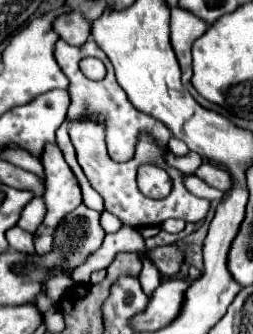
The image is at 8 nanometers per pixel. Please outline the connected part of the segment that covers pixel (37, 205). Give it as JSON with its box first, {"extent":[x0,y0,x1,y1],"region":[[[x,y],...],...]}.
{"extent":[19,197,45,233],"region":[[[35,197],[31,199],[31,203],[23,209],[21,213],[21,219],[19,219],[19,227],[33,233],[37,231],[37,227],[43,223],[43,217],[45,217],[45,203],[41,197]]]}

